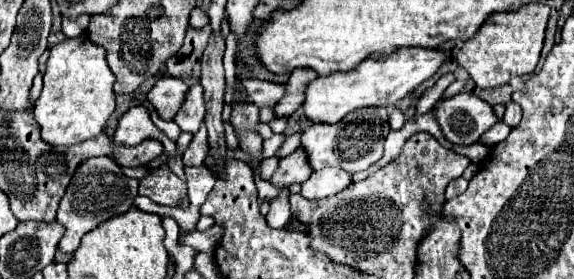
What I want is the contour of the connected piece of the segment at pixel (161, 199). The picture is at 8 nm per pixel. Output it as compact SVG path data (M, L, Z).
M160 166L150 176L140 180L138 192L156 204L176 206L180 198L186 198L186 184L176 174L172 174L168 166Z

